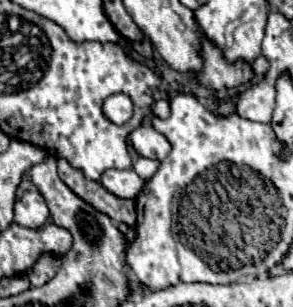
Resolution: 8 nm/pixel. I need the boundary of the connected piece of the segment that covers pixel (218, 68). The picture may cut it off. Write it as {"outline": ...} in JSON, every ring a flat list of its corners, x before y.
{"outline":[[206,38,202,44,202,50,204,50,204,68,198,80,204,86,214,88,214,90,234,88,242,82,248,82,254,76,252,68,246,68,246,64,226,64,218,48,214,48,214,44,210,44,210,40]]}

